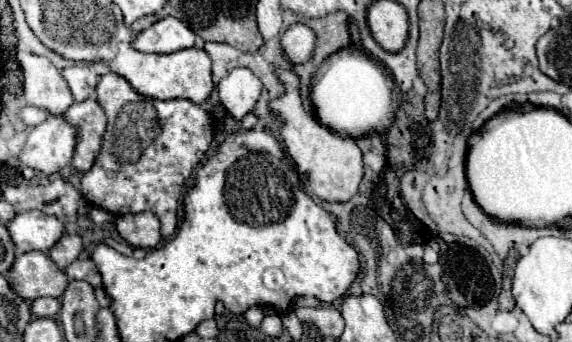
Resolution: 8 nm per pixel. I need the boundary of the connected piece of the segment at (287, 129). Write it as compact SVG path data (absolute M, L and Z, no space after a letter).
M278 71L278 77L286 85L286 95L270 101L270 107L282 119L282 141L286 145L288 155L294 159L298 173L306 179L314 191L314 195L322 201L348 201L358 193L358 185L364 177L362 153L354 139L340 137L328 127L320 125L320 121L302 107L298 93L298 77L292 71Z

